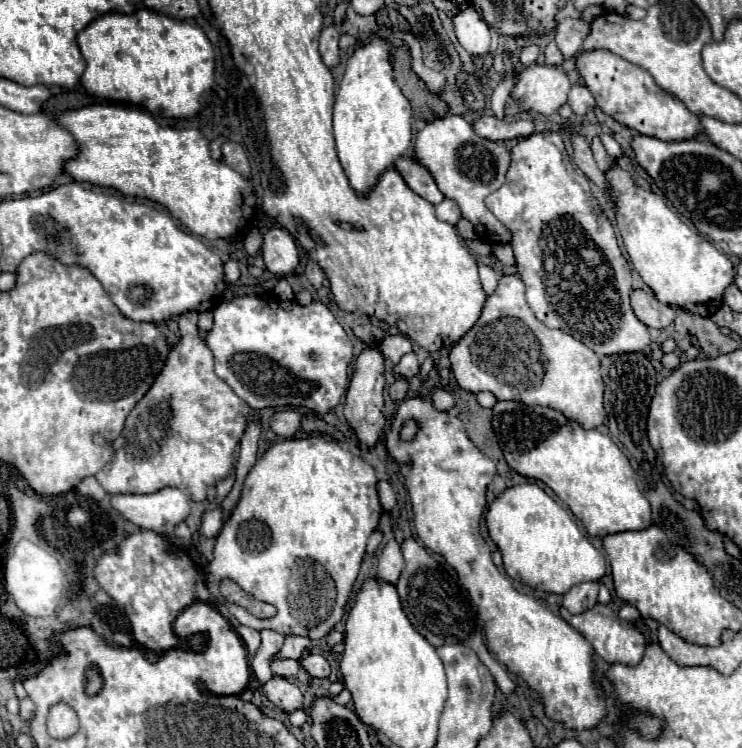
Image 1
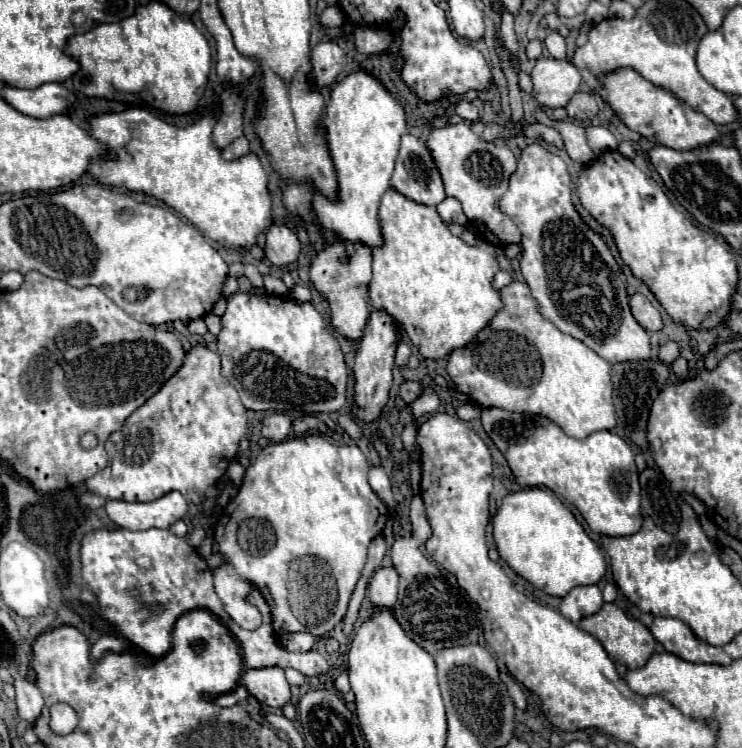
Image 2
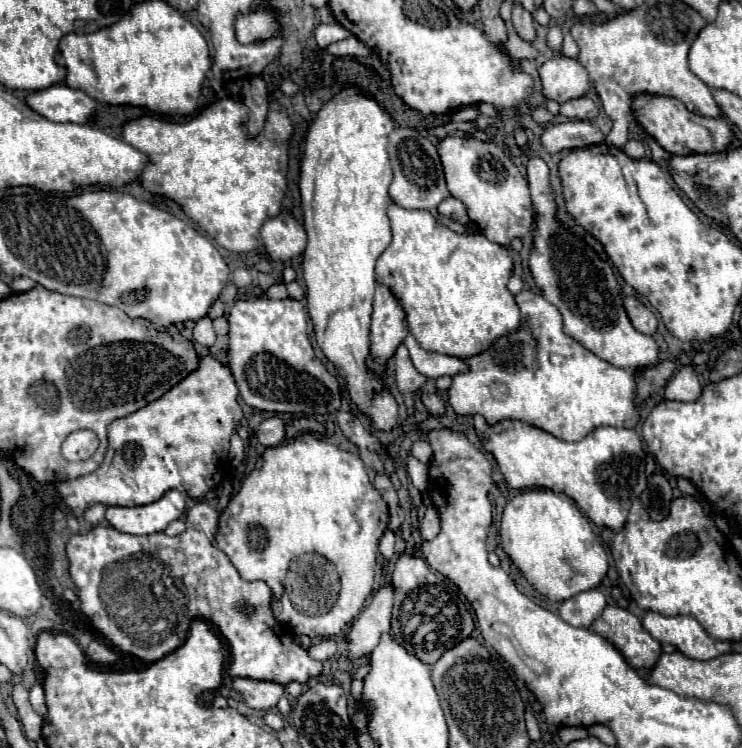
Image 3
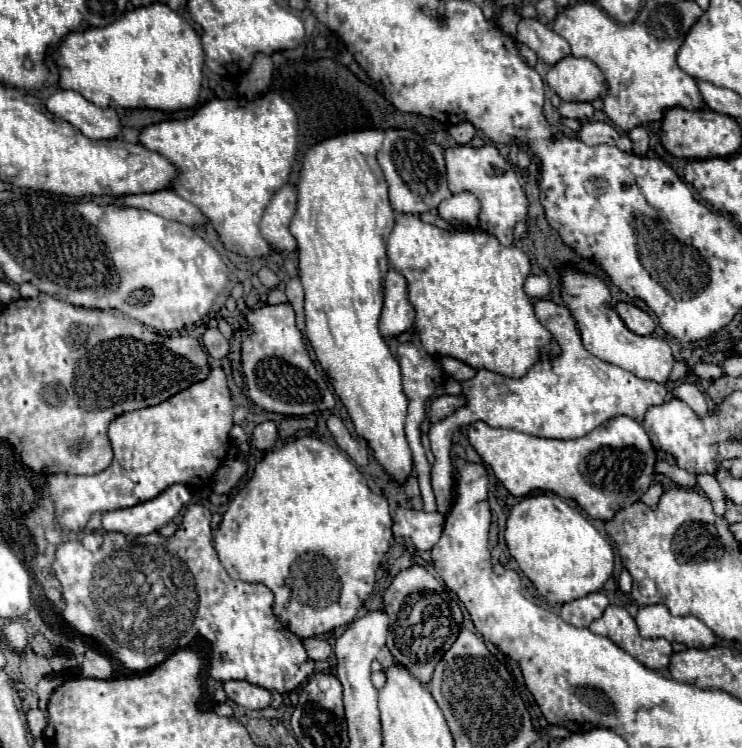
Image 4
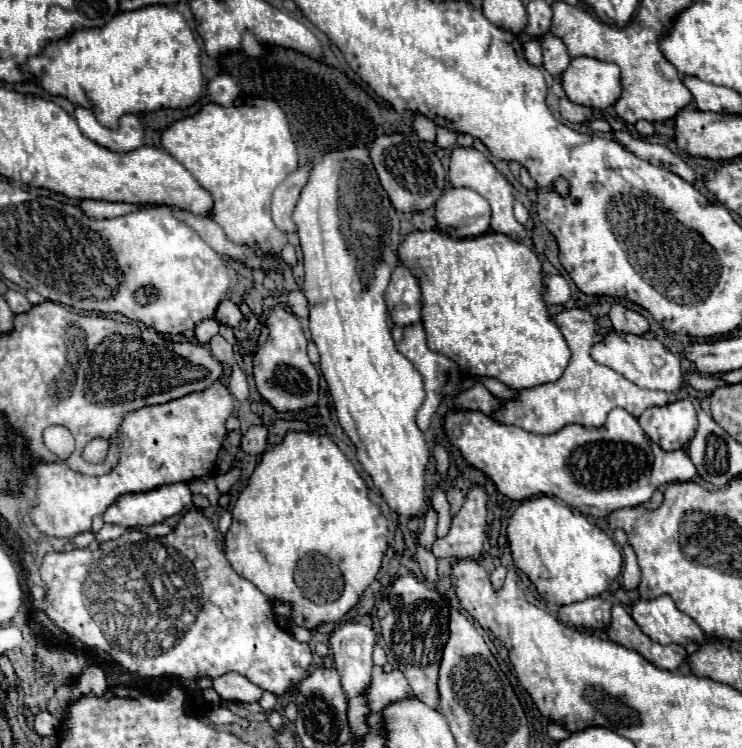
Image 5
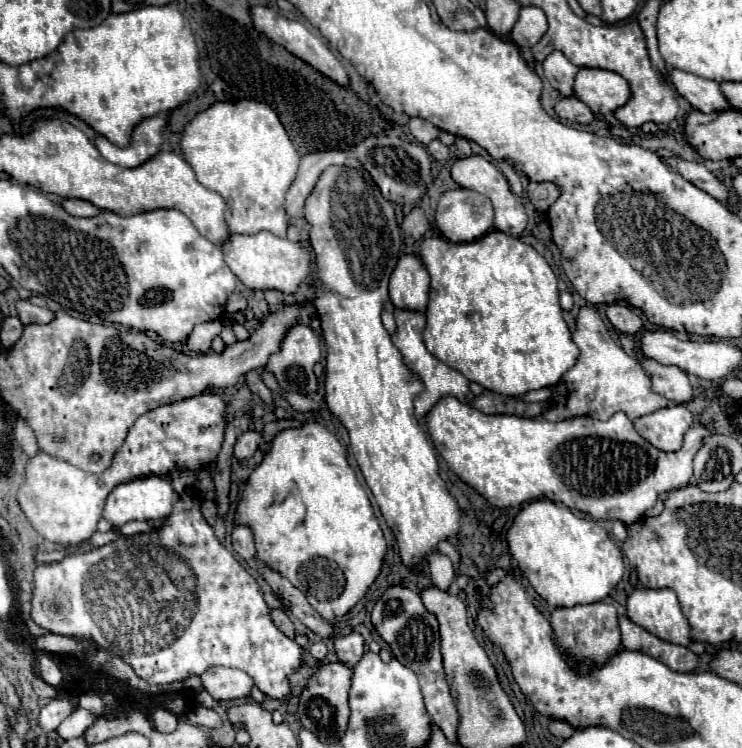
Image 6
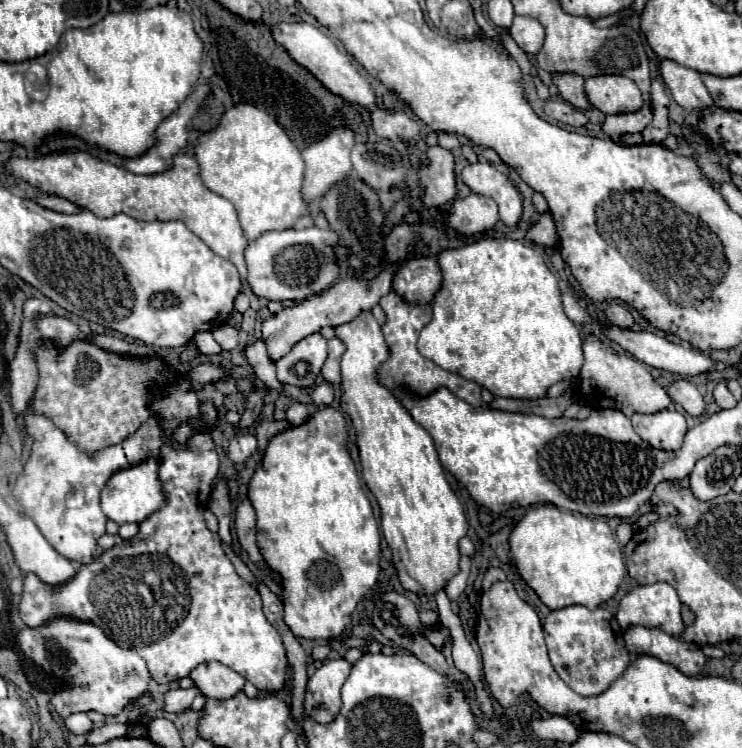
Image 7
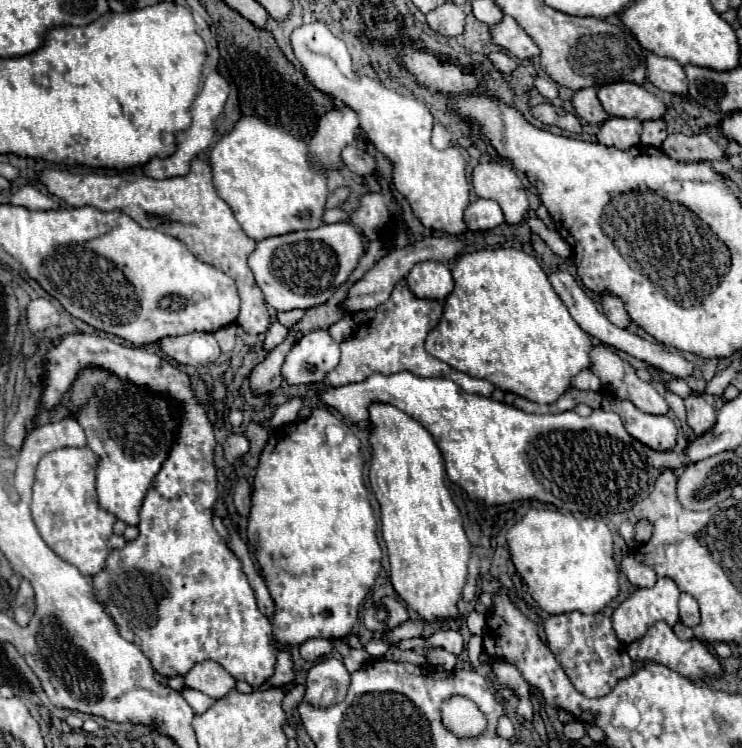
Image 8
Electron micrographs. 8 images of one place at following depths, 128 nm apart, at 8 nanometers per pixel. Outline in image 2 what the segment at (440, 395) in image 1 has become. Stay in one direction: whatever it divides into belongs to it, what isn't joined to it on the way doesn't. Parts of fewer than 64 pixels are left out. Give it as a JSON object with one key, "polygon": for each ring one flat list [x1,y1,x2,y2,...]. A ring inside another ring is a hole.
{"polygon":[[466,402,456,410,458,417,464,421,480,418,481,412,482,409,472,402]]}

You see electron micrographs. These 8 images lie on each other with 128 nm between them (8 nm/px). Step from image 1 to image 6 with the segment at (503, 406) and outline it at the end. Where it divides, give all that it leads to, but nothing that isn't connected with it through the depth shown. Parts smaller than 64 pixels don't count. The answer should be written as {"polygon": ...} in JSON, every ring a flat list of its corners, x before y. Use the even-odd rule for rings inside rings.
{"polygon":[[442,398,426,418,428,432,434,446,444,456,448,466,460,480,476,488,488,498,490,504,498,508,520,506,532,500,548,498,560,500,568,508,590,514,594,520,620,520,632,524,650,510,662,492,682,488,692,478,692,456,700,450,700,442,712,434,712,428,702,424,692,426,684,436,684,446,678,452,662,452,644,440,632,420,624,412,616,412,606,422,594,420,588,416,570,418,562,422,538,422,534,418,516,418,516,416,498,416,484,414,470,404,462,404,456,398]]}

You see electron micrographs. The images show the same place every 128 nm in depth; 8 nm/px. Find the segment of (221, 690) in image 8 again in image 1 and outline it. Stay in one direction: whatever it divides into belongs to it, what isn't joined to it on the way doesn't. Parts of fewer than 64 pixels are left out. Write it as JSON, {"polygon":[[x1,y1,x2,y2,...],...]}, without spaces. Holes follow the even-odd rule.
{"polygon":[[288,636,284,640,284,646,280,648,280,656,284,658,292,658,292,656,302,656,302,652,306,650,306,646,310,646,308,638,300,638,300,636],[274,676,272,680,268,680,264,684,262,690,268,696,268,700,274,702,284,712,294,712,294,710,302,708,302,702,304,702,302,690,298,688,296,682,290,682,288,678]]}

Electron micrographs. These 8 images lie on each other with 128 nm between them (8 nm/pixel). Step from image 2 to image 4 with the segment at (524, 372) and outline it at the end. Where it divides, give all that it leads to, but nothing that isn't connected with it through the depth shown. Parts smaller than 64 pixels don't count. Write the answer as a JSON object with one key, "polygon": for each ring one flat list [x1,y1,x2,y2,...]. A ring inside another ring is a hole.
{"polygon":[[536,300,534,314,540,324,552,334,552,338,560,346,558,356,542,356,522,378,508,378,490,370,480,368,474,378,462,382,462,398,466,404,458,408,452,416,434,424,428,432,430,448,436,456,432,466,432,488,436,494,438,510,442,514,448,512,452,498,452,456,448,450,448,440,460,424,470,424,476,420,486,422,488,426,512,428,532,436,558,438,558,440,574,440,592,432,600,424,620,414,630,416,632,420,644,420,644,414,650,406,662,404,668,396,664,384,642,380,628,370,622,370,614,364,608,364,596,356,592,356,580,340,580,332,576,330,576,322,566,306,558,306,552,300]]}

